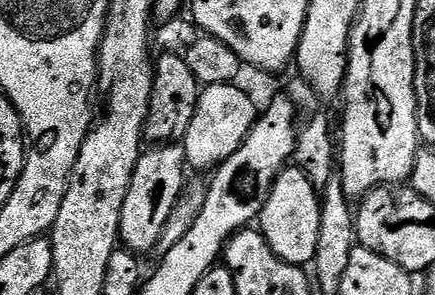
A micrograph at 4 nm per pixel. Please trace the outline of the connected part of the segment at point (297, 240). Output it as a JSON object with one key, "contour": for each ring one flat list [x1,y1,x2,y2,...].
{"contour":[[295,164,285,168,278,180,274,180,270,196,258,219,258,229,283,262,301,268,311,263,318,248,320,200,321,195,314,188,314,184,310,184,306,172,302,172]]}

